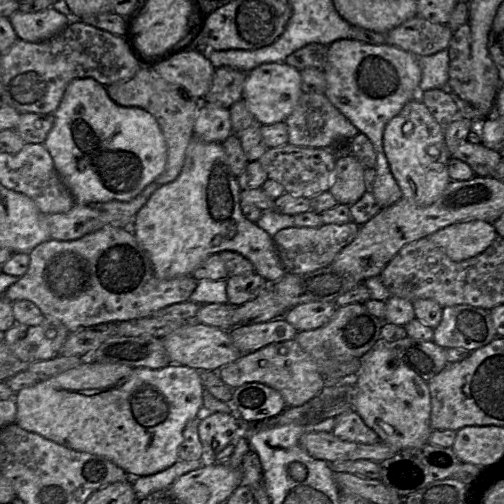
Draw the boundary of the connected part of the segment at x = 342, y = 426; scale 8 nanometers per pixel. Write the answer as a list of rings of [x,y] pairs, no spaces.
[[[355,410],[338,415],[335,422],[332,433],[341,440],[363,444],[375,444],[380,441],[377,433],[364,423]]]

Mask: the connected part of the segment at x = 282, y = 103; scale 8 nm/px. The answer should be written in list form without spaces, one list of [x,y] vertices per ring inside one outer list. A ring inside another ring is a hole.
[[[267,63],[247,73],[242,99],[246,108],[261,125],[284,122],[294,110],[303,91],[300,71],[285,63]]]

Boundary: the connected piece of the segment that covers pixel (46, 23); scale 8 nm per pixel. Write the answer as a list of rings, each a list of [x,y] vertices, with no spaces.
[[[53,7],[31,13],[17,10],[9,19],[18,39],[27,42],[41,42],[50,39],[70,22],[67,16]]]

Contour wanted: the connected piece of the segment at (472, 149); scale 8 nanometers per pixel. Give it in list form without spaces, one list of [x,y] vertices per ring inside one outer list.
[[[467,140],[457,146],[452,157],[467,163],[473,169],[475,176],[482,177],[491,177],[502,160],[502,156],[494,149]]]

